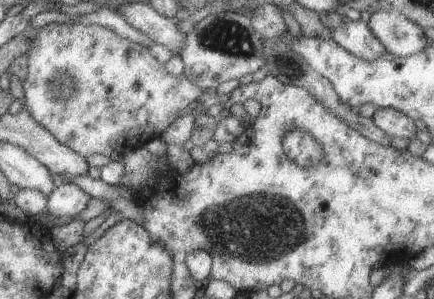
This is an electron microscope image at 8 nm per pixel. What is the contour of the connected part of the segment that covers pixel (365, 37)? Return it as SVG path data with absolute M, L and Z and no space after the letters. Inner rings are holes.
M341 20L337 28L329 28L329 40L335 42L341 50L347 50L349 54L363 60L373 60L385 52L385 48L371 34L367 22L363 20Z

